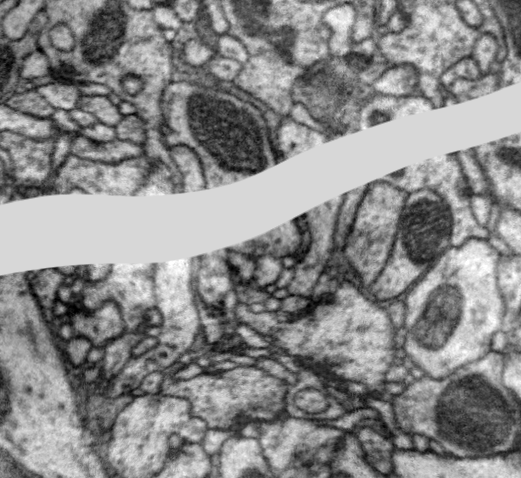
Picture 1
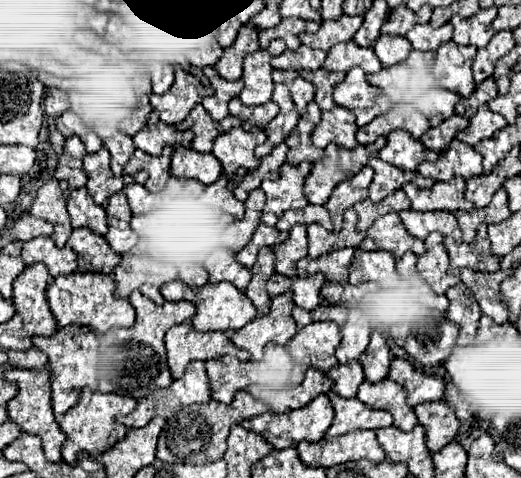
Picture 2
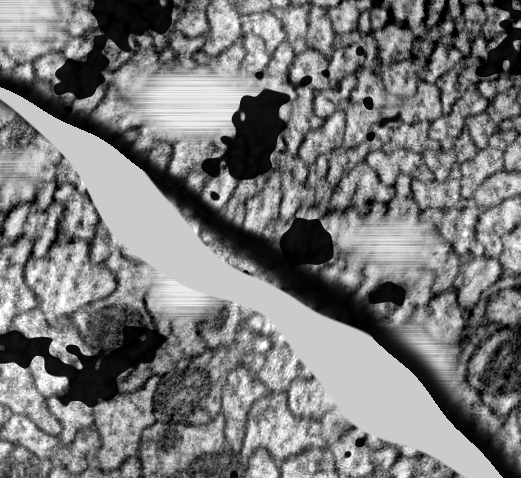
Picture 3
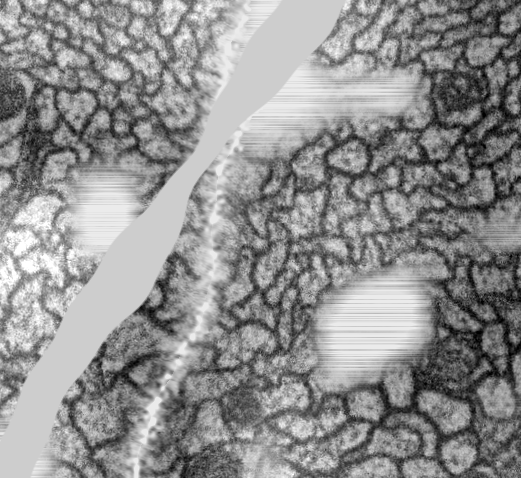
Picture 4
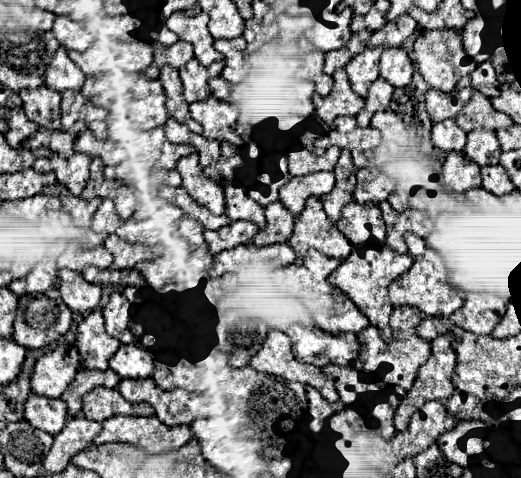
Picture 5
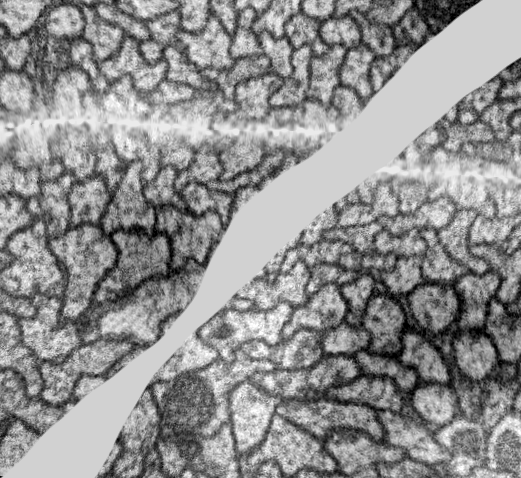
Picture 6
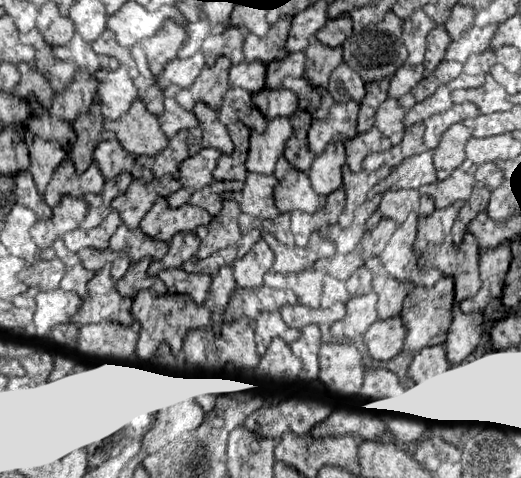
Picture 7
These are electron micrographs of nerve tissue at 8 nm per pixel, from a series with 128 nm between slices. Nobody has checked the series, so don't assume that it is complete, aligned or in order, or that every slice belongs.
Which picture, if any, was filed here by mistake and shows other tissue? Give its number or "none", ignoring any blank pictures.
1

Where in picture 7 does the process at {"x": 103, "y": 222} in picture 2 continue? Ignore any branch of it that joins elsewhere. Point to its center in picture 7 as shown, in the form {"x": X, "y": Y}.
{"x": 47, "y": 275}

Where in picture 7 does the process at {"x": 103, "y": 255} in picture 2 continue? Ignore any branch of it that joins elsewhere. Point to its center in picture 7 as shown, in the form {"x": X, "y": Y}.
{"x": 55, "y": 306}

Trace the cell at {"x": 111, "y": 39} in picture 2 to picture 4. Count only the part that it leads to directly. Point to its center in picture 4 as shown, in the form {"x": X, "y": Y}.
{"x": 114, "y": 40}

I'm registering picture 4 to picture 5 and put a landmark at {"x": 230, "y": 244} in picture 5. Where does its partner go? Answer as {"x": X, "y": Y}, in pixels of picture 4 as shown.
{"x": 256, "y": 324}

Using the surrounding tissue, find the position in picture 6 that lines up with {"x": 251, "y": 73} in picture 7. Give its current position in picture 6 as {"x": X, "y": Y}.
{"x": 321, "y": 6}

